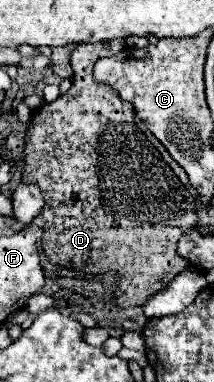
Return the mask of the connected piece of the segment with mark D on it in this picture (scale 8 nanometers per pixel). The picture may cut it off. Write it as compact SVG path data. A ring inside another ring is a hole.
M124 39L78 43L70 55L74 71L72 87L52 103L44 103L32 113L24 155L16 159L24 183L38 183L44 195L44 209L32 225L40 225L42 247L52 263L78 269L88 275L116 271L120 307L142 305L150 295L164 289L178 273L188 269L188 261L178 255L176 245L186 231L198 227L198 191L190 185L188 175L174 163L172 155L158 139L148 139L134 125L134 107L120 99L108 85L94 81L92 69L100 57L110 57L124 49ZM108 123L128 123L128 127L108 127Z

